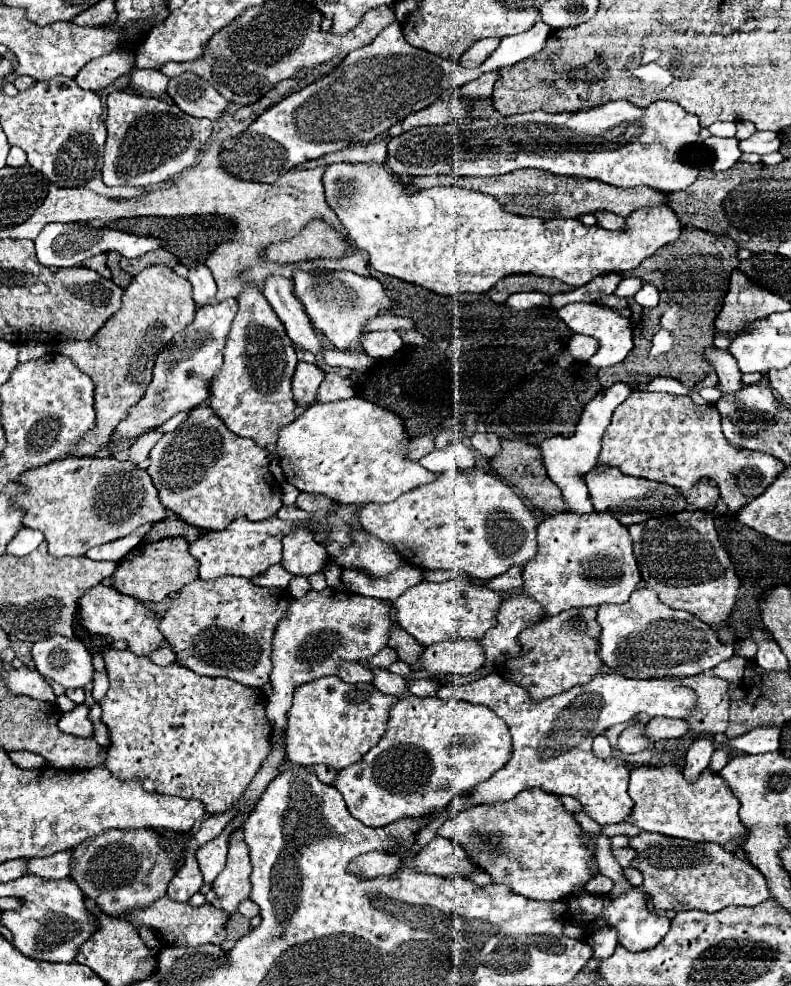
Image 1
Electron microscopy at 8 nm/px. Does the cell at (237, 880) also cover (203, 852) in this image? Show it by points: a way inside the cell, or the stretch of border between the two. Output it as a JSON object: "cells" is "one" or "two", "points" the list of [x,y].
{"cells":"two","points":[[211,884],[214,882],[214,879],[218,877],[218,875],[224,870],[224,867],[226,866],[228,854],[228,841],[231,835],[231,831]]}

